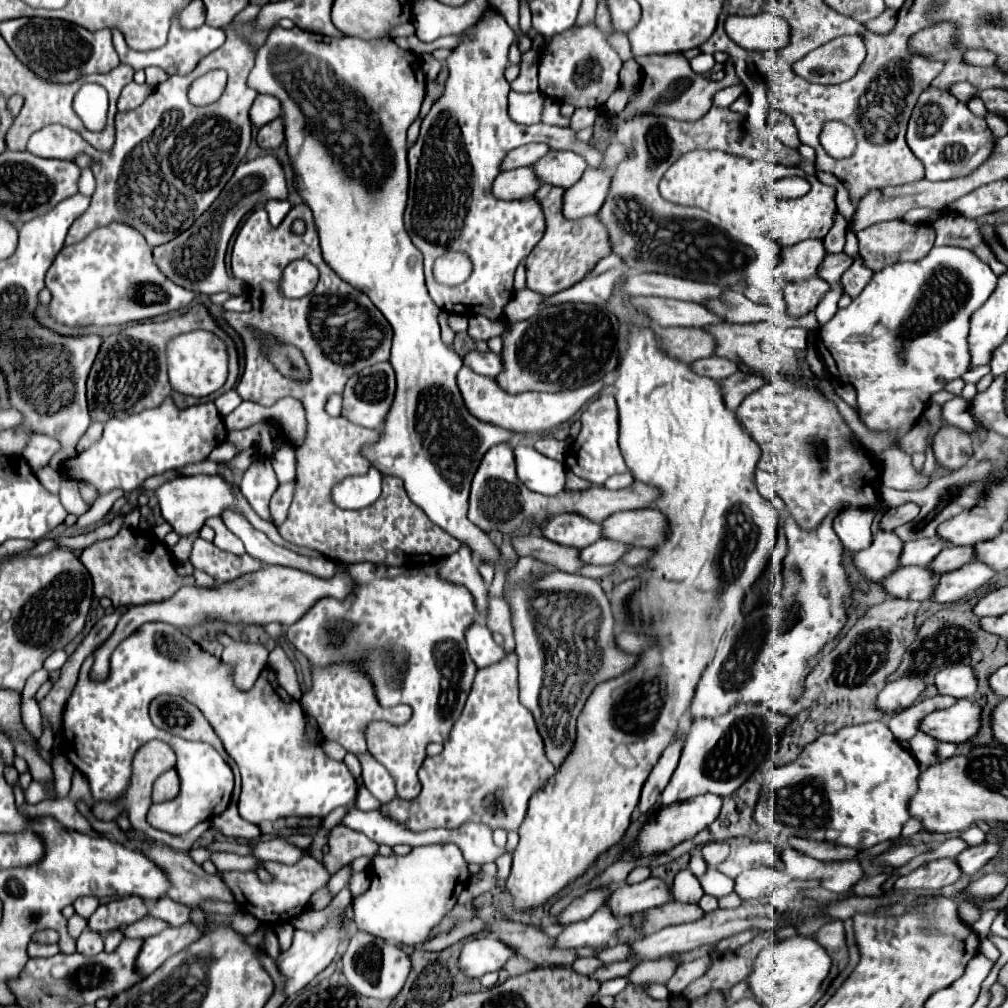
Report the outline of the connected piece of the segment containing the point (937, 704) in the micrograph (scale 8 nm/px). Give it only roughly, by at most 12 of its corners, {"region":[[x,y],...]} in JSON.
{"region":[[953,696],[925,698],[895,716],[888,727],[897,740],[918,732],[921,716],[951,708]]}

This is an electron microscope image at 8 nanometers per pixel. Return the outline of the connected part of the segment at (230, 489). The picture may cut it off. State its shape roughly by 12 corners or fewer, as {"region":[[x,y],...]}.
{"region":[[183,476],[155,490],[161,512],[181,536],[207,518],[241,512],[257,530],[303,556],[261,520],[239,486],[215,476]]}

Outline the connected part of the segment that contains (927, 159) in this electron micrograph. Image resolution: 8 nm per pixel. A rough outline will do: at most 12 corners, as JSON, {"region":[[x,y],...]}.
{"region":[[929,86],[907,144],[927,180],[967,176],[995,146],[985,118]]}

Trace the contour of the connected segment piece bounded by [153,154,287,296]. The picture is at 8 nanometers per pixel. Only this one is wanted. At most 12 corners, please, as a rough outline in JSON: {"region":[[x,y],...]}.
{"region":[[279,160],[239,164],[185,234],[153,248],[181,288],[243,294],[225,250],[241,218],[287,198]]}

